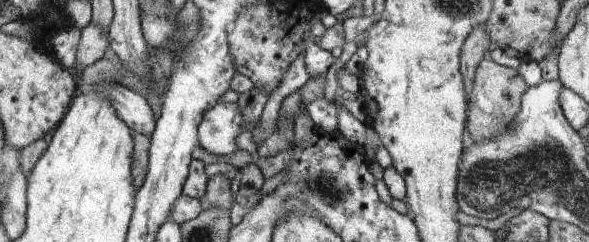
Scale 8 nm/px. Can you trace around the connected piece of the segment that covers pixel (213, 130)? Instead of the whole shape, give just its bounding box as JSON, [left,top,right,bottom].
[200,102,247,158]

